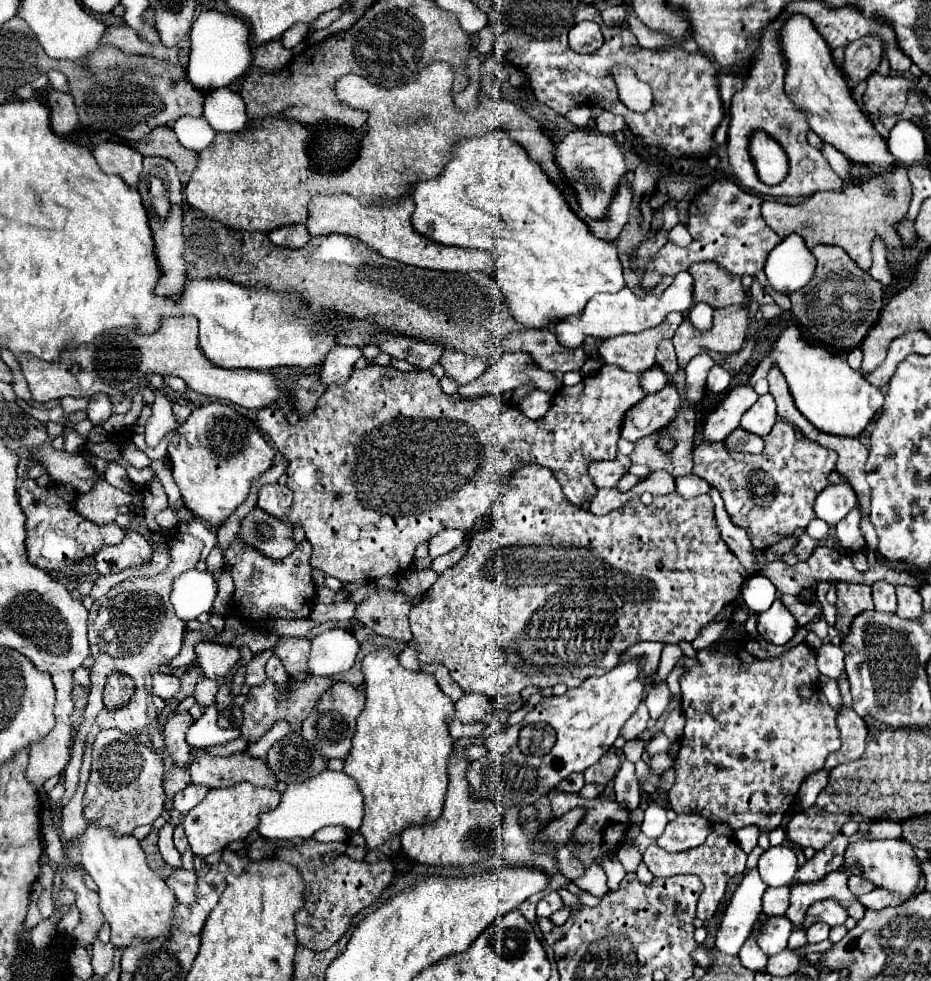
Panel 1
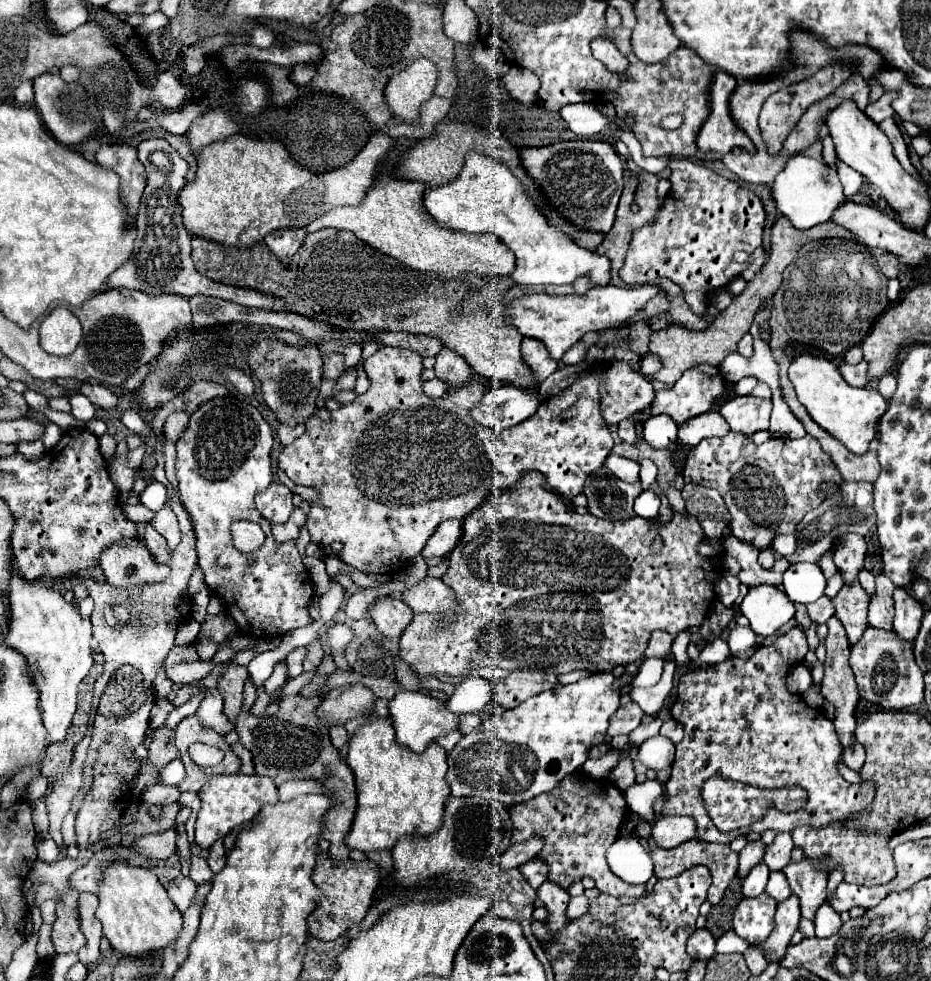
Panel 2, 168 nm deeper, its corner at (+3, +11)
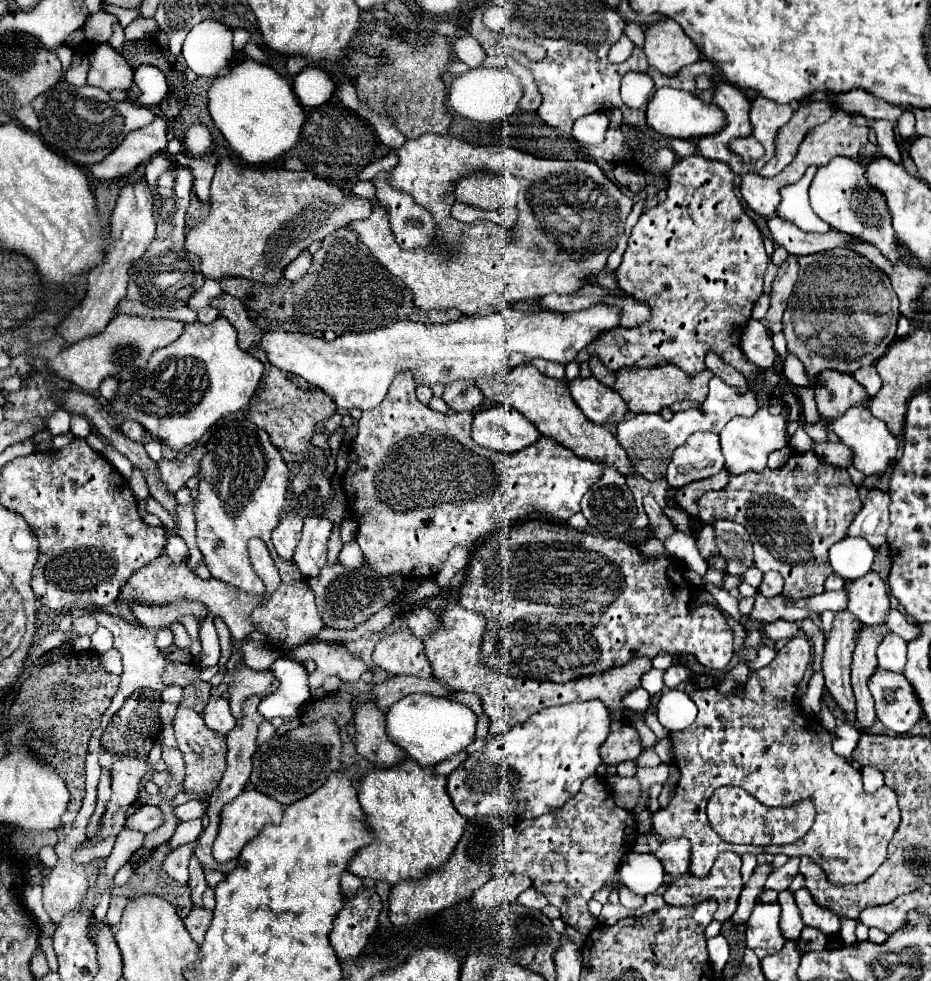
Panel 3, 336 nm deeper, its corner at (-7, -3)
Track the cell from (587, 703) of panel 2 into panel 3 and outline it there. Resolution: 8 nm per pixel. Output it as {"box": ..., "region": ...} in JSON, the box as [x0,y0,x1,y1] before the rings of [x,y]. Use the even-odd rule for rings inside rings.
{"box":[446,700,612,824],"region":[[[600,700],[570,702],[570,704],[552,706],[542,712],[536,712],[534,716],[530,716],[530,720],[516,724],[514,728],[506,730],[500,736],[488,738],[482,750],[470,754],[464,760],[464,764],[460,764],[448,776],[448,784],[446,784],[448,796],[452,798],[454,808],[464,818],[474,818],[474,816],[494,816],[504,820],[508,818],[506,824],[514,824],[526,818],[536,818],[550,810],[556,810],[578,792],[584,778],[594,776],[596,768],[602,766],[602,758],[598,750],[610,734],[610,724],[612,724],[610,714]]]}

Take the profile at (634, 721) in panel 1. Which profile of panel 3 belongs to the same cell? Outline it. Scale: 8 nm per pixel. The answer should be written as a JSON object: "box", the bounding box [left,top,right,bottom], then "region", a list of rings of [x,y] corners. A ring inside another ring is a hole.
{"box":[602,724,642,764],"region":[[[624,724],[610,732],[606,742],[602,744],[602,764],[622,764],[626,760],[636,760],[638,754],[642,752],[638,732],[630,726]]]}

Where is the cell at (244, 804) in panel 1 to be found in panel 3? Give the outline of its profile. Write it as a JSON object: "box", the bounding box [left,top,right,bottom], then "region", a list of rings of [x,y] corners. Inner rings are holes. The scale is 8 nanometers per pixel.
{"box":[212,790,284,862],"region":[[[244,790],[244,792],[240,792],[222,810],[220,832],[218,832],[218,838],[214,840],[214,848],[212,848],[214,858],[218,862],[234,860],[240,854],[240,850],[262,832],[264,824],[280,824],[282,822],[282,812],[284,812],[282,804],[278,804],[276,800],[272,800],[270,796],[266,796],[266,794],[258,792],[258,790]]]}

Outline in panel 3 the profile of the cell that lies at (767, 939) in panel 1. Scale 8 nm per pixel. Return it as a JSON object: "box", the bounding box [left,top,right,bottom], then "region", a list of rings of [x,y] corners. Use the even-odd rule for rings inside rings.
{"box":[746,902,784,960],"region":[[[758,902],[746,922],[746,944],[762,960],[764,956],[776,954],[784,946],[782,932],[778,928],[780,904],[762,904]]]}

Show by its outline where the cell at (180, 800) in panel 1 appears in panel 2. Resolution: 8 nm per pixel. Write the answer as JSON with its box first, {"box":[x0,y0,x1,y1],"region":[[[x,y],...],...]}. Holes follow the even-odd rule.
{"box":[142,784,180,804],"region":[[[154,784],[146,794],[144,794],[144,802],[142,804],[172,804],[180,800],[180,790],[176,790],[176,786],[164,786],[164,784]]]}

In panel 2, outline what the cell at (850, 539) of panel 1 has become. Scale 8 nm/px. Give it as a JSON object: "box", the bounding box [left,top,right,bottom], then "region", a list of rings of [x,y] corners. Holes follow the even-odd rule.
{"box":[834,534,866,584],"region":[[[842,534],[840,536],[840,544],[836,544],[834,548],[834,562],[838,566],[838,570],[844,576],[846,584],[852,584],[858,576],[858,572],[864,566],[864,558],[866,558],[866,540],[860,534]]]}

